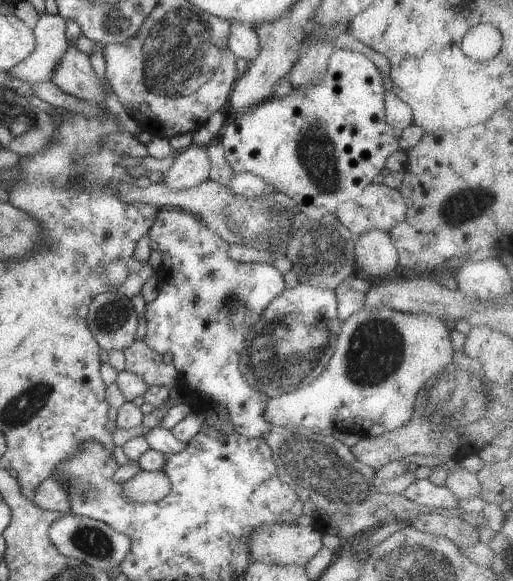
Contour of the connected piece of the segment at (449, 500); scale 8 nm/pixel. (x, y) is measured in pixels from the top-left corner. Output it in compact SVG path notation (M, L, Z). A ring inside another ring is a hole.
M429 479L413 481L402 494L419 506L432 506L443 510L460 509L459 498L452 490L445 485L437 486Z

